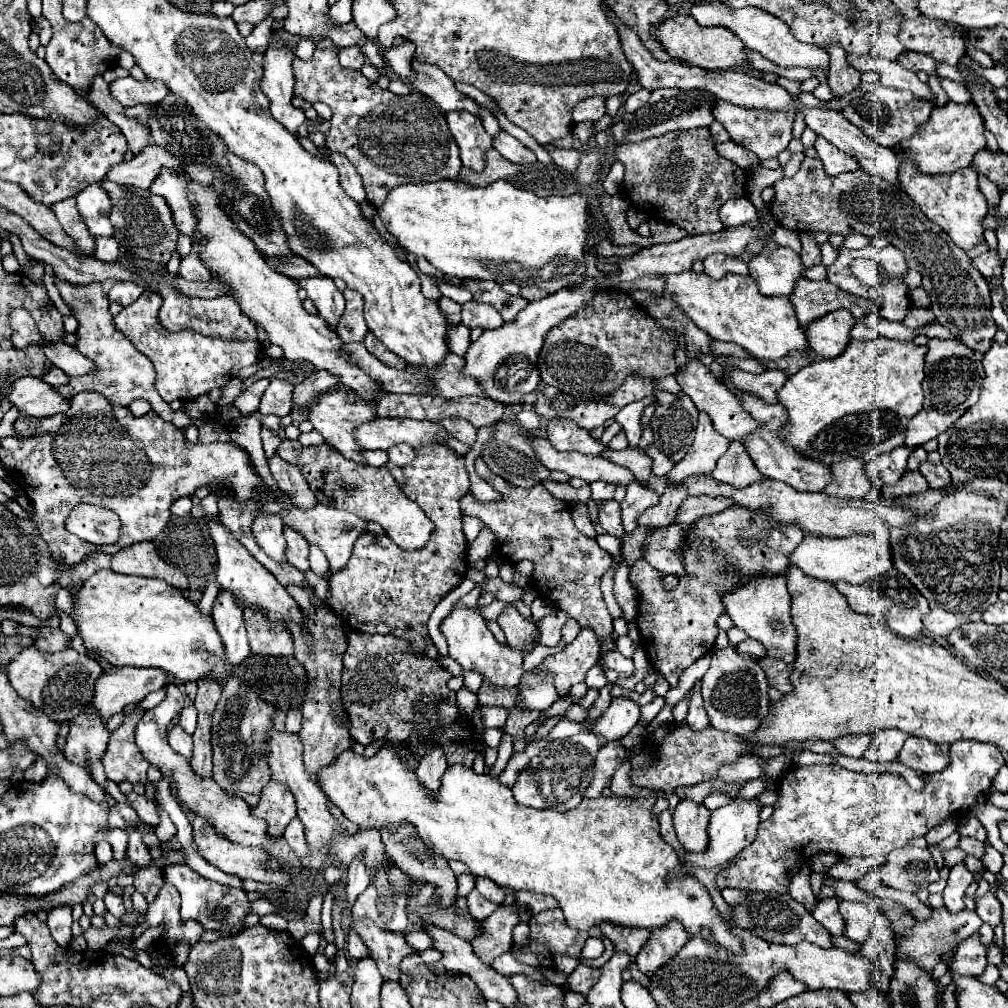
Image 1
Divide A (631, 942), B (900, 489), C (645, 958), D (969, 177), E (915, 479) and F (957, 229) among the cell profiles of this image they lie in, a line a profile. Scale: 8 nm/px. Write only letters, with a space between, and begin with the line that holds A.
A
B E
C
D F

